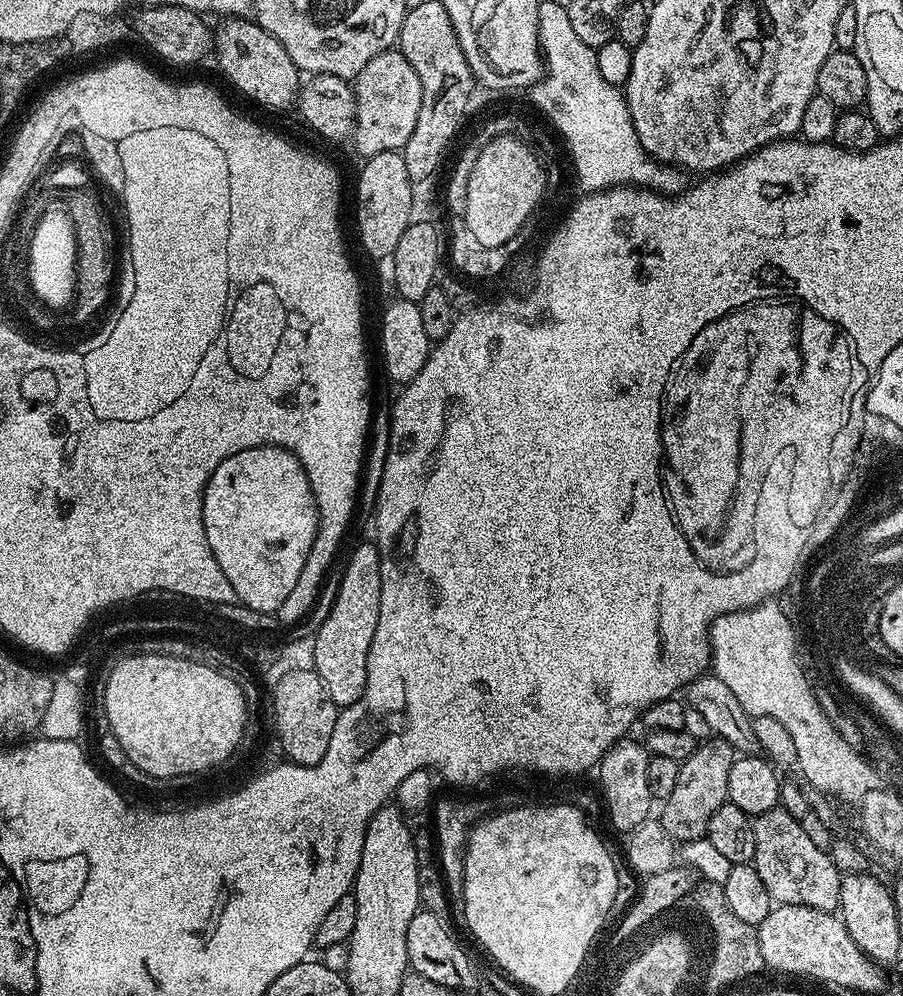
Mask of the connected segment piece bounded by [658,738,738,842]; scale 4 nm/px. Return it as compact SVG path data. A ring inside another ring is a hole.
M709 738L697 743L694 754L690 754L690 758L681 763L674 791L662 802L661 808L664 809L658 812L661 826L673 841L703 840L707 837L714 810L718 810L718 806L727 801L730 766L734 766L737 758L738 753L730 746L730 742Z

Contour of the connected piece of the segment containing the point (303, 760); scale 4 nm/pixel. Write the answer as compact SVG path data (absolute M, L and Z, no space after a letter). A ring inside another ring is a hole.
M295 672L286 676L277 693L277 711L279 712L280 727L274 734L282 740L287 759L293 764L299 764L301 768L322 762L322 754L326 754L326 746L330 746L330 734L334 734L334 722L338 715L336 703L330 698L322 678L318 678L316 672L311 675L308 675L308 672Z

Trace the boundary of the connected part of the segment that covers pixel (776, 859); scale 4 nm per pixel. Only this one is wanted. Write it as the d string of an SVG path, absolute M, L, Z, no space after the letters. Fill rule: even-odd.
M777 806L771 808L764 814L757 816L753 819L754 826L754 844L755 844L755 858L753 860L753 868L758 870L758 876L762 879L762 884L766 887L766 892L770 894L772 901L775 905L804 905L810 906L812 909L822 909L824 911L835 911L840 904L840 894L841 894L841 879L842 874L838 869L835 868L829 853L814 844L813 841L806 835L806 830L804 830L799 821L790 815L790 813L782 806Z

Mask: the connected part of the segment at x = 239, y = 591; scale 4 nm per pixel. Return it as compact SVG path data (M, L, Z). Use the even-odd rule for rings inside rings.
M273 444L230 453L208 478L202 522L206 526L206 542L210 542L210 550L218 558L218 566L222 566L222 574L226 574L237 601L252 610L279 613L290 590L294 590L294 582L298 582L298 574L302 574L302 566L306 566L306 554L310 554L318 530L314 494L295 454Z

